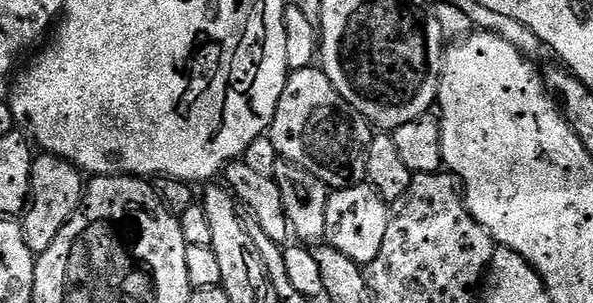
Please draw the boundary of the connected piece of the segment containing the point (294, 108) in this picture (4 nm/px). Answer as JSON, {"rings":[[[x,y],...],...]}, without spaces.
{"rings":[[[317,66],[287,74],[268,134],[285,162],[304,168],[327,188],[353,187],[366,179],[366,150],[372,125],[336,93],[336,85]]]}

